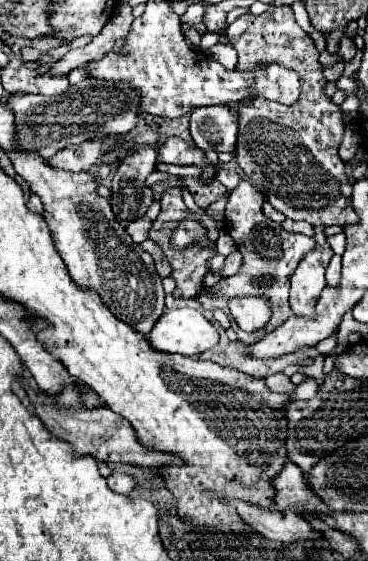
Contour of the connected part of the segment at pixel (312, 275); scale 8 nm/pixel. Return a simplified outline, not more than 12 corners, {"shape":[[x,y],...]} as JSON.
{"shape":[[324,232],[318,250],[302,258],[292,274],[290,308],[310,316],[326,286],[332,250]]}

